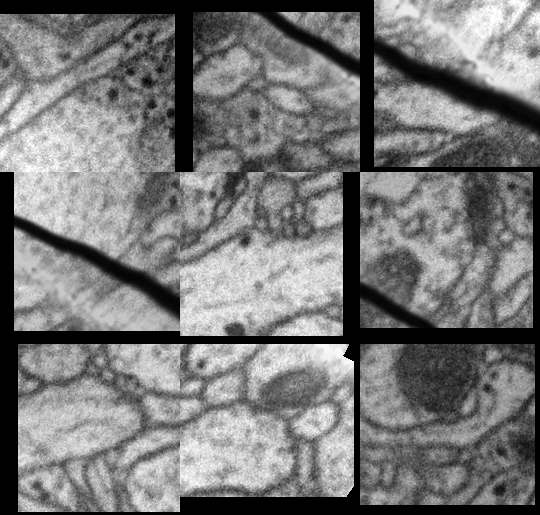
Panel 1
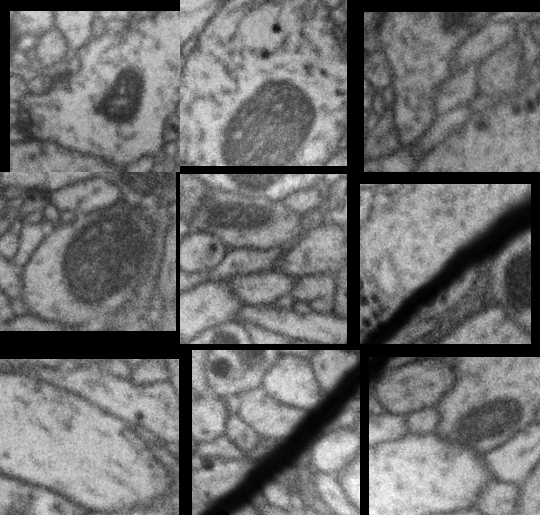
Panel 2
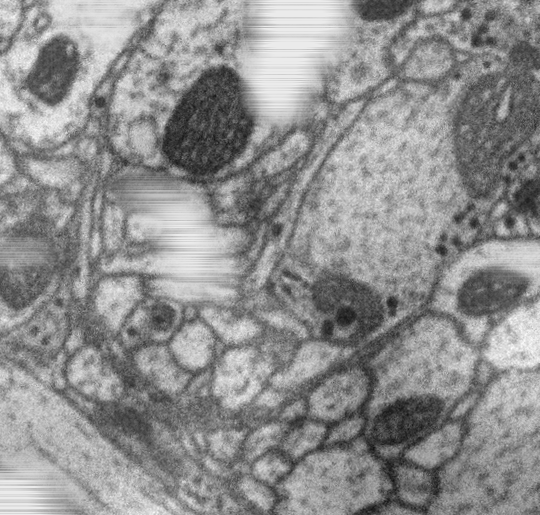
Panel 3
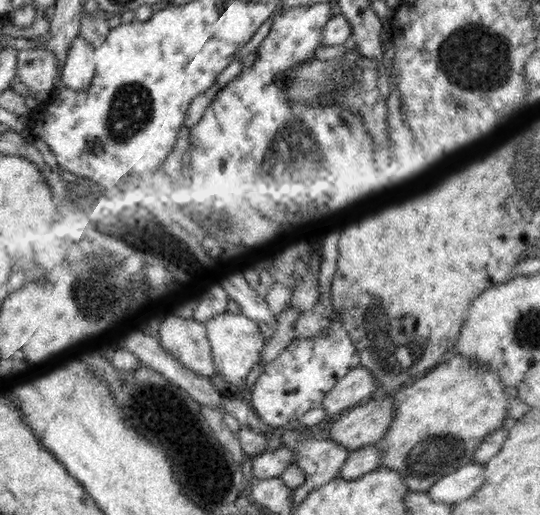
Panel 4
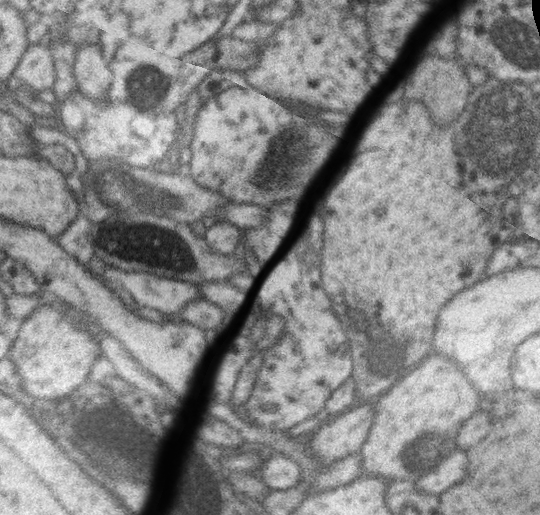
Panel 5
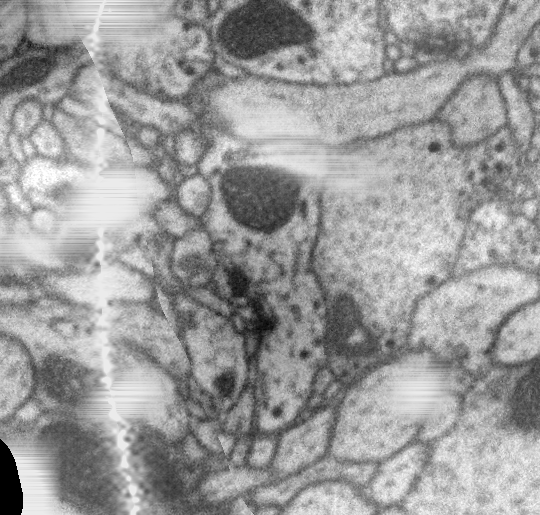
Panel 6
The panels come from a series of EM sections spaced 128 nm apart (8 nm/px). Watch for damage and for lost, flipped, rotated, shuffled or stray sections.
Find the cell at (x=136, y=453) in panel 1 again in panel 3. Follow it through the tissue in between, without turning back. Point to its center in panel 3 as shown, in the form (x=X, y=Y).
(x=271, y=469)

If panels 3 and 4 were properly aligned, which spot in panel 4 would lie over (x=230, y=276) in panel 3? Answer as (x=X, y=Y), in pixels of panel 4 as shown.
(x=283, y=278)

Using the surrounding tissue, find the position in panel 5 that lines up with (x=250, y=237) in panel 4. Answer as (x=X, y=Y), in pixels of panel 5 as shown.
(x=230, y=223)

